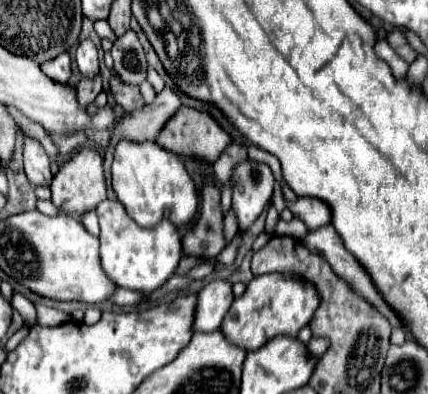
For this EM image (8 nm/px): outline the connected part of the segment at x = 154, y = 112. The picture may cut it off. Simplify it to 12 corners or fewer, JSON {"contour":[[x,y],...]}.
{"contour":[[164,87],[142,111],[114,127],[118,139],[156,139],[182,107]]}

